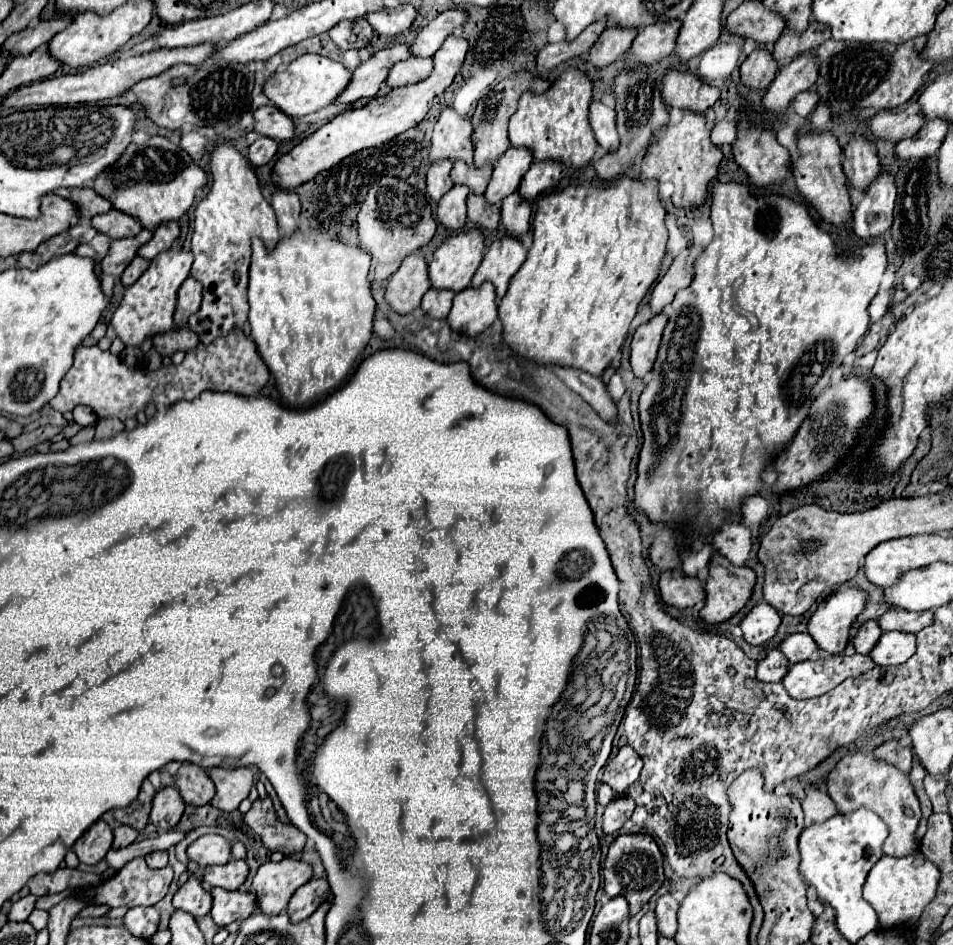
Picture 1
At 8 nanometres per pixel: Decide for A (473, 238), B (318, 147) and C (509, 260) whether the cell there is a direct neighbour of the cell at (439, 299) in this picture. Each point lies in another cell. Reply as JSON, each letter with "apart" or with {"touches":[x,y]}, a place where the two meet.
{"A":{"touches":[443,288]},"B":"apart","C":"apart"}

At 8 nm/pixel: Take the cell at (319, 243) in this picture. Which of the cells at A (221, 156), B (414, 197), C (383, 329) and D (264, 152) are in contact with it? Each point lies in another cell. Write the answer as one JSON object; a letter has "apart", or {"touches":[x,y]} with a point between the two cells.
{"A":{"touches":[249,266]},"B":{"touches":[369,255]},"C":{"touches":[372,322]},"D":"apart"}

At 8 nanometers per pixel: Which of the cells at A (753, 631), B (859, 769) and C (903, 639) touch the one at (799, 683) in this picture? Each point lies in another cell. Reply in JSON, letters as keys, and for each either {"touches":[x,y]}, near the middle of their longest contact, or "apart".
{"A":"apart","B":"apart","C":{"touches":[872,659]}}

